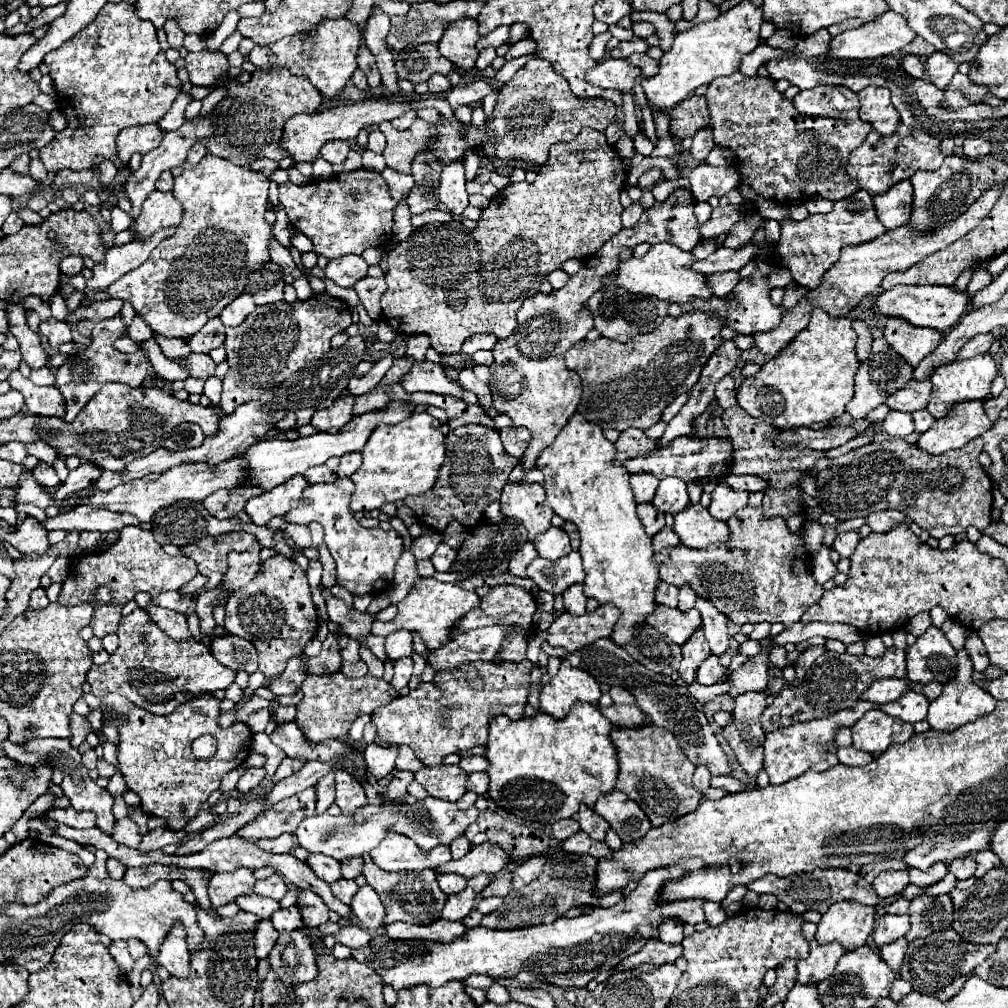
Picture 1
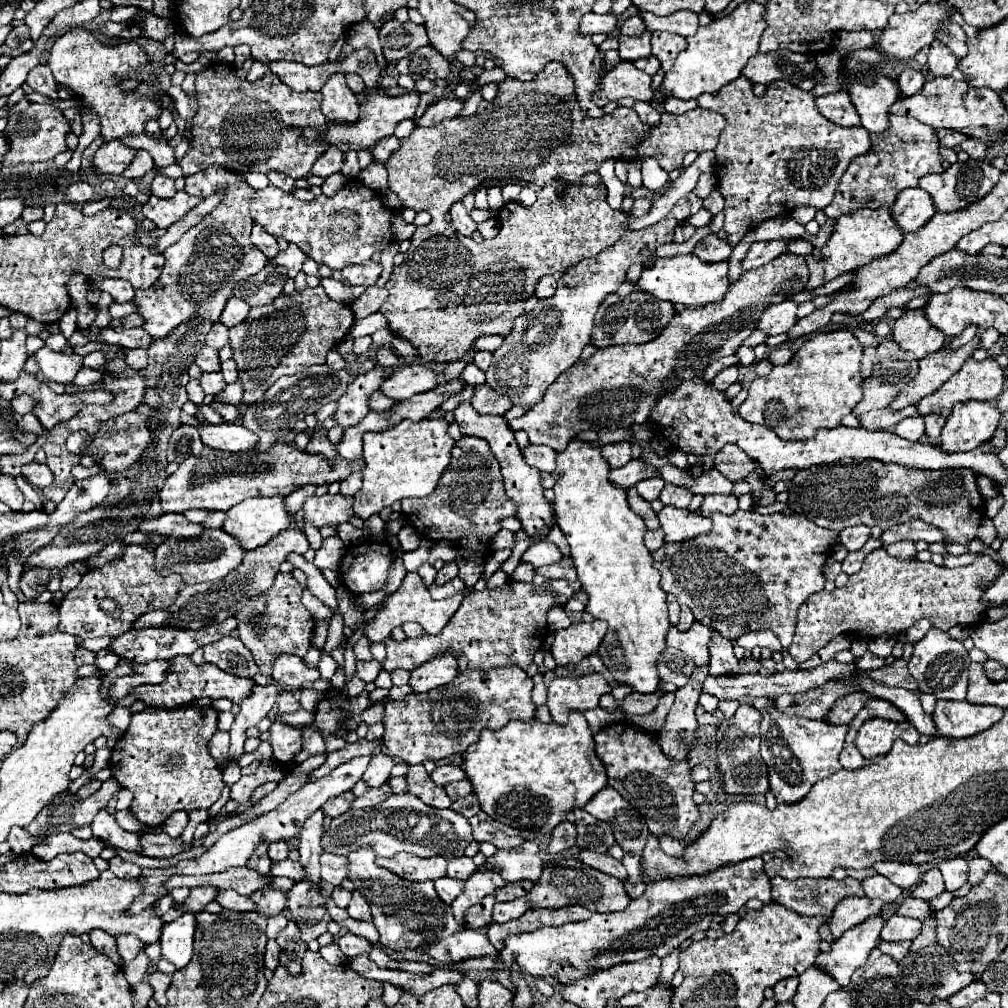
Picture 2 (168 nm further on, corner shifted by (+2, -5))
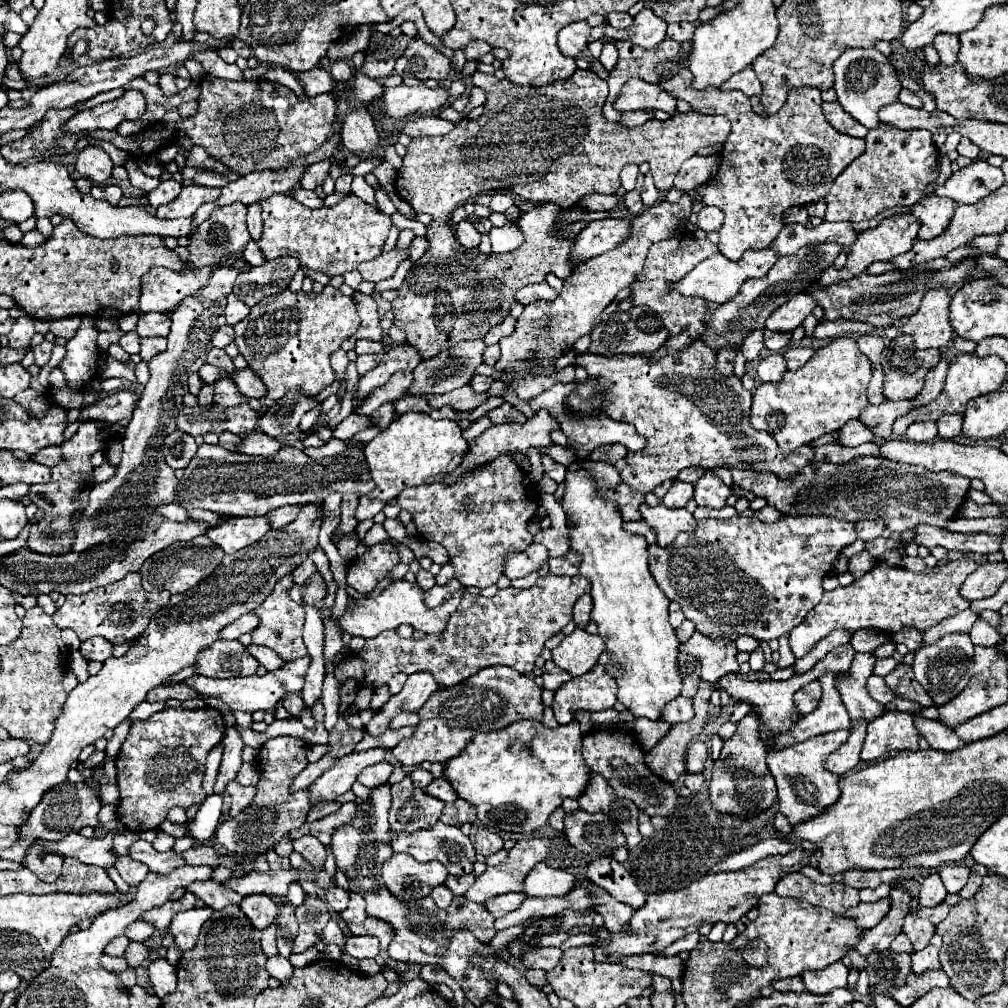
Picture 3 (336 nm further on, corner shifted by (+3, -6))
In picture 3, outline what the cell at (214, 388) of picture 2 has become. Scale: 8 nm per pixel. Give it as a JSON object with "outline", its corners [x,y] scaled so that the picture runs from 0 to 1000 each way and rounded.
{"outline":[[[215,376],[211,380],[211,400],[221,402],[221,404],[233,404],[241,400],[241,394],[227,376]]]}

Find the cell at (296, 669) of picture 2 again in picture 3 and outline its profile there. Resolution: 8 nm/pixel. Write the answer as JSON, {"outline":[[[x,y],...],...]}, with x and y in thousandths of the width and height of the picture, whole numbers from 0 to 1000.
{"outline":[[[247,640],[247,648],[249,648],[265,666],[275,666],[275,664],[279,664],[279,662],[283,660],[283,656],[281,656],[275,648],[271,648],[269,644],[265,644],[265,642],[251,642],[251,640]]]}

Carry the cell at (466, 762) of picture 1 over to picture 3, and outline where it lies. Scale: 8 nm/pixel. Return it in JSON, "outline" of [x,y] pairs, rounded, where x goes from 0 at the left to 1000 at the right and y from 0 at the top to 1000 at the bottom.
{"outline":[[[414,761],[414,763],[408,765],[408,773],[410,773],[410,777],[414,781],[424,781],[430,775],[430,767],[428,765],[420,765],[418,761]]]}

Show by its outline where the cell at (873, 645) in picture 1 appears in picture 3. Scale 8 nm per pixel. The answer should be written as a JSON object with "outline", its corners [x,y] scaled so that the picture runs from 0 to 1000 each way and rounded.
{"outline":[[[886,652],[870,654],[870,656],[868,656],[868,664],[866,664],[866,668],[868,668],[868,670],[872,670],[872,672],[878,672],[882,666],[886,666],[886,664],[888,664],[888,660],[890,660],[890,656],[888,656]]]}

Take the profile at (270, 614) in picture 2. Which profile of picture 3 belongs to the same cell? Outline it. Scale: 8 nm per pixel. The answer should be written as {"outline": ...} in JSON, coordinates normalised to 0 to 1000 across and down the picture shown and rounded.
{"outline":[[[289,568],[283,570],[283,572],[279,572],[273,578],[273,584],[269,586],[267,594],[263,594],[251,606],[257,612],[257,620],[255,620],[253,626],[249,626],[249,638],[271,644],[283,656],[291,656],[291,654],[297,654],[297,652],[305,650],[305,642],[303,642],[303,638],[299,634],[299,624],[301,624],[301,618],[303,618],[303,606],[301,606],[301,600],[293,598],[287,592],[287,586],[289,586],[291,580],[293,580],[293,576],[291,576]]]}

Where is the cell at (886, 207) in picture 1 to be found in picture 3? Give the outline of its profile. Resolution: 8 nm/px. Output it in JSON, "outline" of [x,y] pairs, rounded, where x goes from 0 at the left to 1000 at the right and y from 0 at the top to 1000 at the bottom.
{"outline":[[[920,193],[918,197],[910,199],[904,207],[904,213],[914,221],[912,225],[912,237],[926,237],[934,233],[934,229],[941,223],[941,217],[945,215],[949,201],[938,195]]]}

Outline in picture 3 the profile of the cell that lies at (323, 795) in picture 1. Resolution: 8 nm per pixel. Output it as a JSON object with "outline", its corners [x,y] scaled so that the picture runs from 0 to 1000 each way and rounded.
{"outline":[[[303,888],[303,894],[293,902],[293,910],[297,916],[297,928],[291,936],[291,945],[299,945],[318,934],[318,926],[328,908],[320,892],[314,888]]]}

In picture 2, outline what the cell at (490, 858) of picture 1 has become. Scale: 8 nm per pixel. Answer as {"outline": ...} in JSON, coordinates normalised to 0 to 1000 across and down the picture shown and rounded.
{"outline":[[[522,833],[518,839],[494,843],[494,847],[484,851],[478,861],[496,859],[498,871],[502,875],[516,875],[516,873],[534,875],[534,871],[538,869],[538,861],[540,861],[534,845],[536,845],[534,837]]]}

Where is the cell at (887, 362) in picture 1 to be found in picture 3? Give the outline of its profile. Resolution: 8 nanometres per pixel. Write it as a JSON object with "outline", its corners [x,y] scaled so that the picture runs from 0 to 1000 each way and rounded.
{"outline":[[[892,332],[874,350],[874,362],[878,370],[876,392],[880,398],[906,396],[916,386],[918,370],[932,360],[934,348],[910,348],[902,332]]]}

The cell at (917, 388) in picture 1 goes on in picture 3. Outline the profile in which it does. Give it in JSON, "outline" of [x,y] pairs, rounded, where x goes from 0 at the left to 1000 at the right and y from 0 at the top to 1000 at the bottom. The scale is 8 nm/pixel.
{"outline":[[[844,416],[832,428],[832,439],[838,441],[838,443],[852,443],[856,439],[868,438],[866,434],[868,434],[866,426],[862,426],[854,416]]]}

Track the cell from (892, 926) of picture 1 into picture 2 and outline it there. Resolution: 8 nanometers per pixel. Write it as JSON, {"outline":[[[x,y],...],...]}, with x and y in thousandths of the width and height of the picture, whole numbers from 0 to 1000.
{"outline":[[[885,909],[881,911],[877,923],[875,923],[875,933],[881,935],[895,935],[895,933],[907,933],[913,927],[915,915],[909,911],[899,911],[899,909]]]}

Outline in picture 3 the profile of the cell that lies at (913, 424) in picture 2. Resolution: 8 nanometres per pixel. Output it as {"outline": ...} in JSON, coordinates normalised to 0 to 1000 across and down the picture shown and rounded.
{"outline":[[[910,418],[910,420],[904,420],[900,424],[898,434],[902,438],[910,438],[910,439],[926,438],[930,434],[930,422],[926,418]]]}

